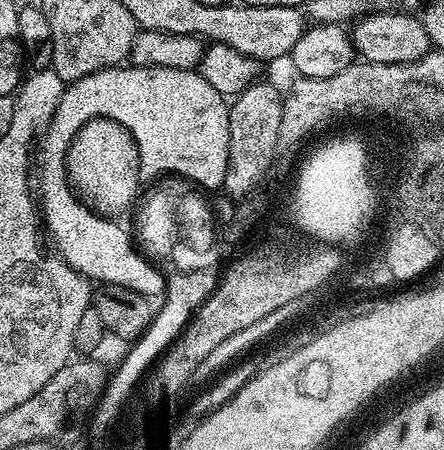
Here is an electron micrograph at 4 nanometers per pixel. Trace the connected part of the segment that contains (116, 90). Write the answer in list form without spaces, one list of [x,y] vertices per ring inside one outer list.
[[[118,65],[115,67],[107,67],[102,71],[97,71],[93,75],[88,75],[87,77],[83,77],[77,83],[66,86],[65,93],[63,96],[64,101],[55,109],[55,113],[53,114],[53,119],[49,122],[48,127],[44,128],[43,138],[39,143],[39,150],[41,149],[41,199],[39,195],[39,211],[43,216],[43,227],[49,230],[49,235],[53,238],[53,243],[57,247],[61,247],[61,252],[59,252],[60,258],[67,264],[69,267],[73,268],[74,271],[79,272],[81,275],[85,276],[86,279],[90,281],[96,281],[98,279],[99,284],[101,285],[112,285],[114,287],[126,287],[127,290],[137,291],[139,294],[143,296],[160,296],[165,289],[165,278],[161,274],[161,272],[157,269],[154,264],[145,260],[144,258],[138,257],[134,258],[133,254],[130,254],[129,246],[127,246],[124,237],[118,233],[113,227],[108,227],[106,223],[100,223],[98,219],[92,219],[90,215],[86,215],[85,211],[81,210],[81,207],[77,207],[75,202],[70,200],[71,191],[67,189],[67,186],[64,185],[63,181],[63,143],[65,141],[65,134],[67,131],[67,123],[64,123],[63,120],[68,118],[68,122],[73,124],[78,122],[81,115],[86,115],[87,113],[104,113],[107,115],[113,115],[115,118],[120,120],[123,126],[126,123],[129,125],[126,127],[130,129],[133,127],[133,131],[137,131],[138,147],[143,149],[143,154],[145,158],[145,172],[158,171],[158,168],[178,168],[182,171],[190,173],[190,175],[196,176],[197,179],[204,181],[207,184],[217,183],[219,179],[221,179],[222,171],[227,166],[228,159],[228,125],[229,125],[229,111],[230,104],[227,102],[226,96],[221,95],[216,89],[212,88],[207,80],[201,75],[200,70],[194,69],[192,71],[184,71],[183,69],[171,69],[170,67],[139,67],[136,65]]]

